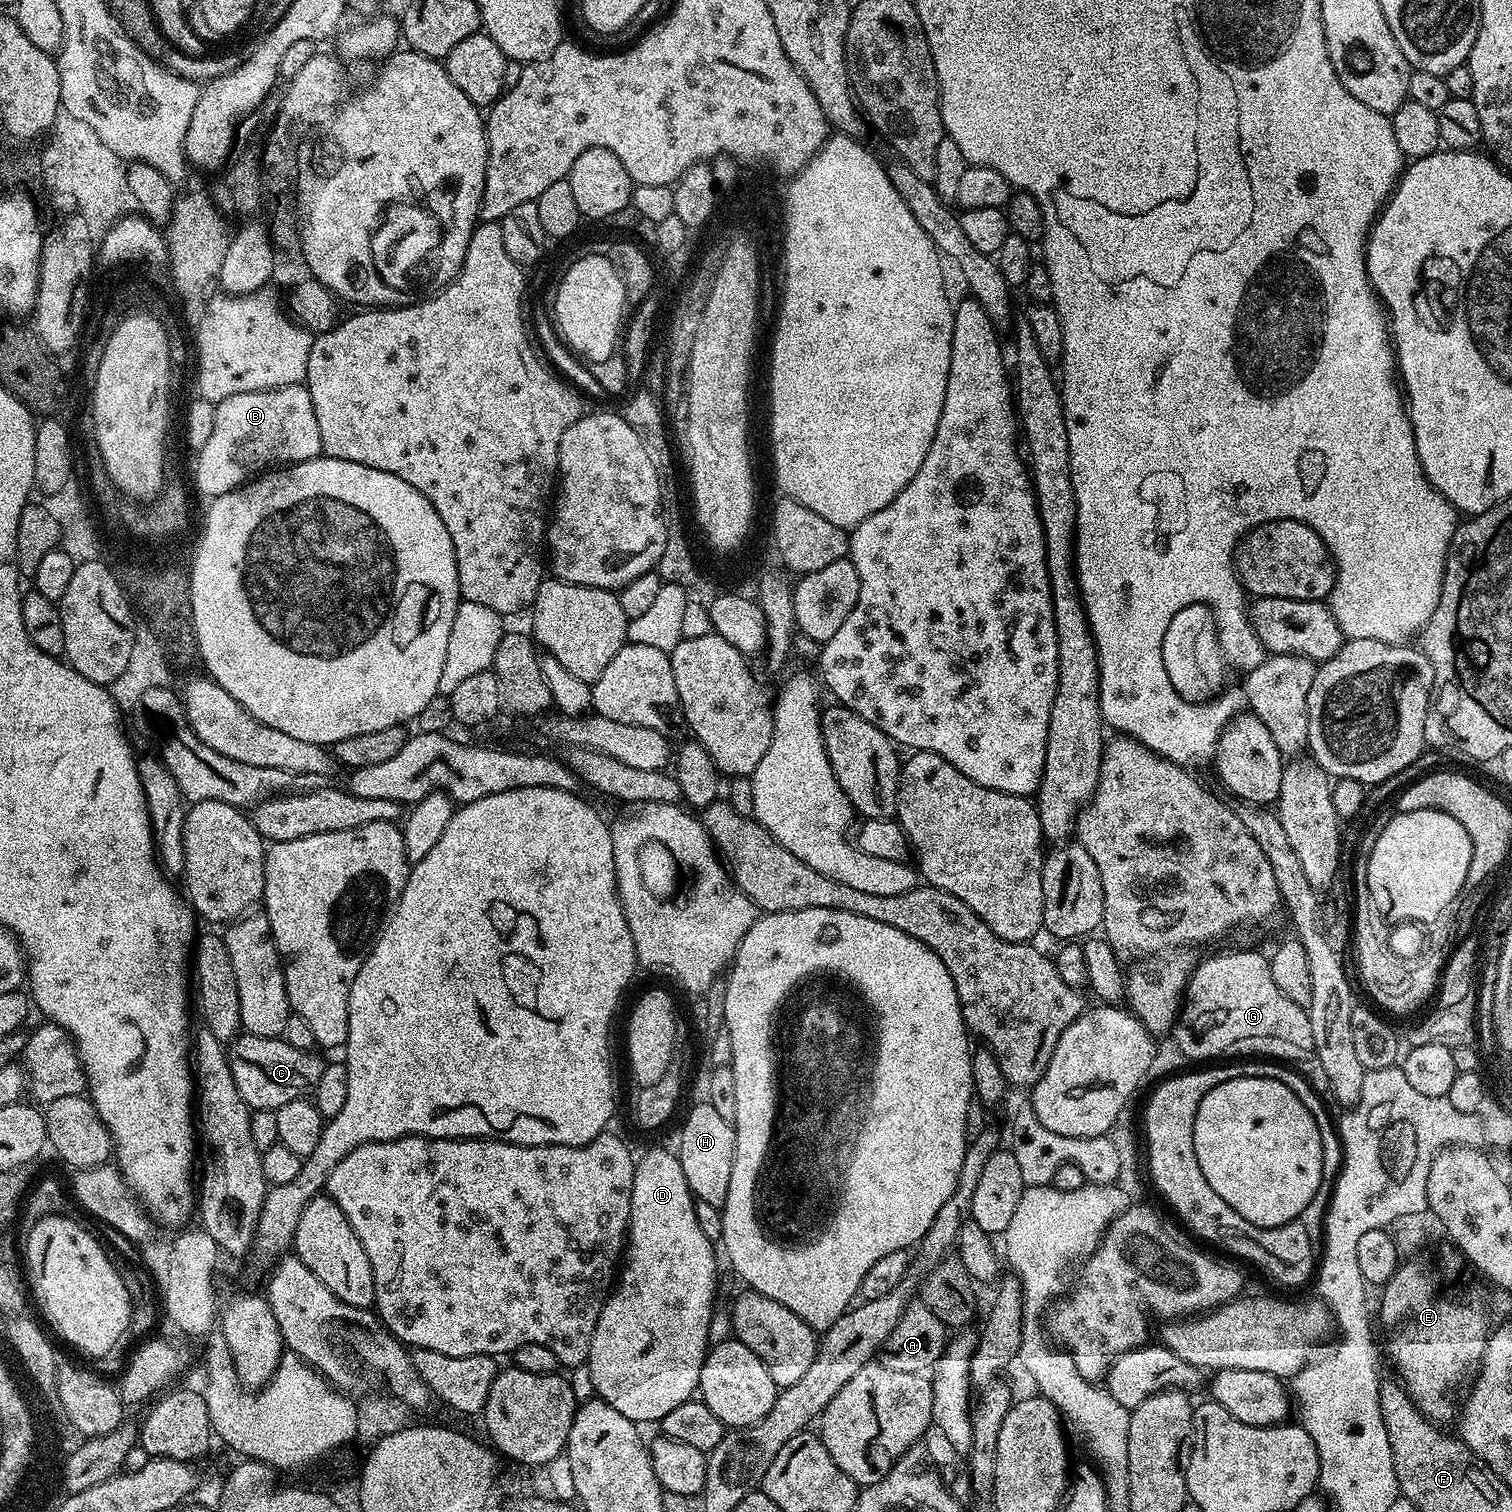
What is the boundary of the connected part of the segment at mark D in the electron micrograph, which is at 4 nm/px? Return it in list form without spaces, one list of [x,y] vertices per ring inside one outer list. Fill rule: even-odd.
[[[662,1148],[648,1151],[636,1163],[634,1186],[631,1187],[631,1210],[626,1233],[626,1251],[622,1256],[622,1267],[619,1269],[614,1287],[609,1291],[608,1299],[605,1300],[598,1314],[598,1326],[594,1326],[594,1338],[590,1338],[590,1354],[586,1361],[595,1395],[610,1406],[614,1406],[618,1414],[626,1414],[626,1418],[637,1422],[643,1422],[643,1420],[659,1422],[662,1418],[666,1418],[666,1414],[670,1414],[670,1410],[682,1406],[682,1402],[691,1400],[697,1395],[702,1366],[710,1347],[708,1331],[712,1328],[712,1303],[716,1300],[716,1252],[712,1248],[715,1248],[713,1241],[708,1240],[706,1234],[702,1234],[702,1226],[698,1226],[696,1200],[689,1190],[679,1157],[673,1151],[670,1153]]]

